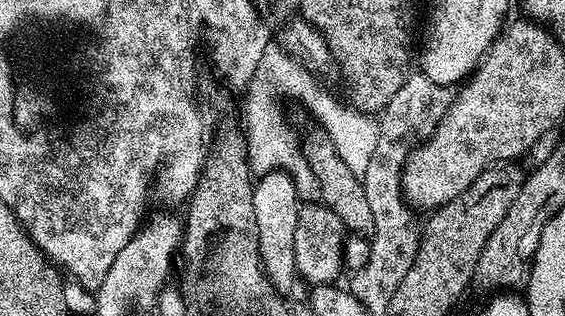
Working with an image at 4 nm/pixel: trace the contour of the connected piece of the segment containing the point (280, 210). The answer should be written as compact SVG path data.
M272 171L260 176L253 189L255 201L255 225L259 233L259 258L265 276L278 293L286 293L299 283L295 265L295 227L302 204L297 203L299 192L297 182L288 171Z

